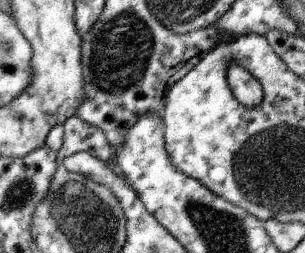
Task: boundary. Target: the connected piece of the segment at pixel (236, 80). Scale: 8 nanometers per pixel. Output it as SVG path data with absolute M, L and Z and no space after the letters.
M230 62L228 64L228 81L236 100L246 108L256 108L263 98L262 85L256 77L244 70L243 66Z

